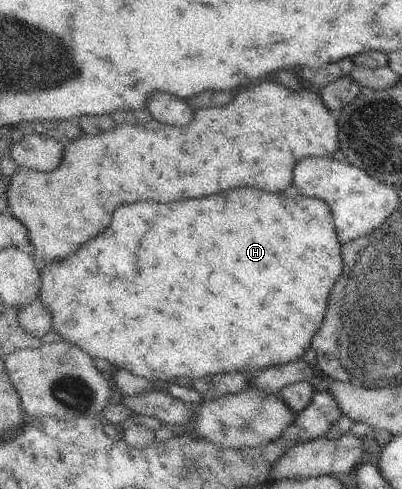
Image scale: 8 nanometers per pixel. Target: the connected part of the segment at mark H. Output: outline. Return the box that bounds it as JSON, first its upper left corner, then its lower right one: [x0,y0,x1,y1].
[41,187,344,383]

